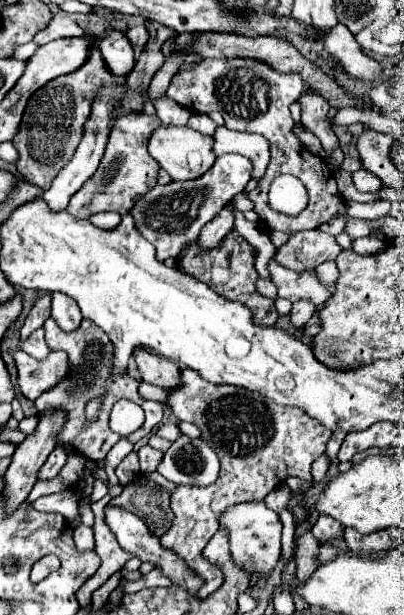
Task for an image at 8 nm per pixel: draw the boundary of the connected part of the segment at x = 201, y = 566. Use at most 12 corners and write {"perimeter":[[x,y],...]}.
{"perimeter":[[190,368],[166,405],[220,457],[214,485],[176,487],[162,545],[202,557],[232,505],[264,501],[332,431],[304,411]]}

